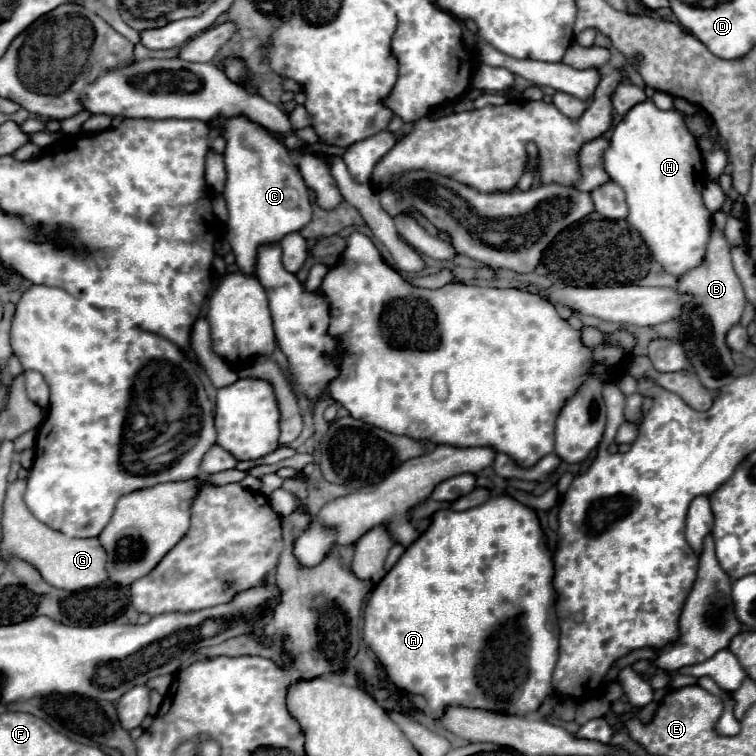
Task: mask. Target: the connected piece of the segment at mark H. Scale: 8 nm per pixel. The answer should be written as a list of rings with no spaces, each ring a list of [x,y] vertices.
[[[652,100],[634,104],[612,128],[612,138],[602,162],[610,180],[620,184],[626,192],[626,204],[630,208],[630,214],[626,218],[628,224],[640,232],[640,236],[650,246],[654,258],[664,266],[664,270],[680,278],[690,268],[696,268],[706,254],[712,214],[702,204],[702,190],[706,186],[702,154],[696,136],[690,134],[686,128],[682,112],[660,110],[652,104]]]

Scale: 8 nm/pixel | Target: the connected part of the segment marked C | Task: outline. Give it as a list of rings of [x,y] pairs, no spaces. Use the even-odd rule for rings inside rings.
[[[216,116],[212,122],[208,122],[210,128],[220,128],[222,138],[226,140],[224,148],[224,164],[226,164],[226,188],[224,198],[228,206],[228,222],[226,222],[226,240],[232,246],[232,252],[236,254],[236,264],[244,274],[254,274],[254,262],[256,262],[256,248],[266,242],[278,242],[282,236],[290,232],[298,232],[304,228],[312,218],[312,206],[308,198],[308,188],[300,176],[300,170],[290,158],[290,152],[286,146],[272,136],[266,128],[260,128],[260,124],[252,124],[246,116]]]

